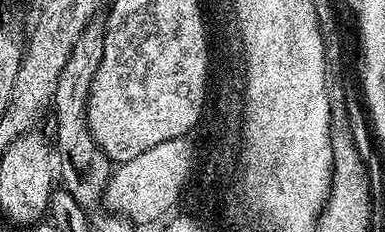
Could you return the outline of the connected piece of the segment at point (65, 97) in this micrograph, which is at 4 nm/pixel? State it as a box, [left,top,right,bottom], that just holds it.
[52,19,112,207]

